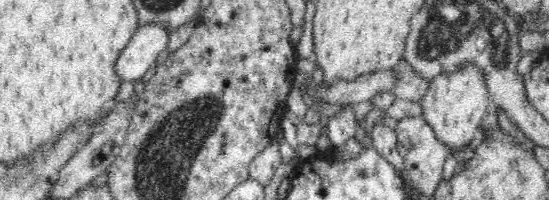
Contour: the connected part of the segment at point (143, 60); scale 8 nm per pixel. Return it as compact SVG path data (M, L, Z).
M157 25L137 27L130 41L120 50L113 73L120 83L138 81L154 65L156 57L168 46L169 34Z

